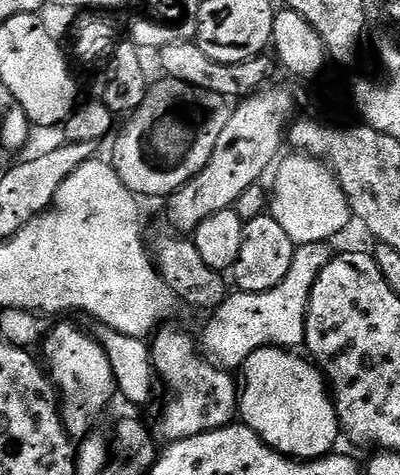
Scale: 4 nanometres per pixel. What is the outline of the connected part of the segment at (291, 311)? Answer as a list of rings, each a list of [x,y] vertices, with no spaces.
[[[324,242],[297,246],[293,263],[282,283],[264,293],[235,291],[209,315],[210,320],[200,336],[203,351],[221,367],[235,370],[256,350],[273,345],[292,350],[301,347],[305,338],[305,320],[308,316],[309,296],[322,268],[334,256],[331,247]]]

